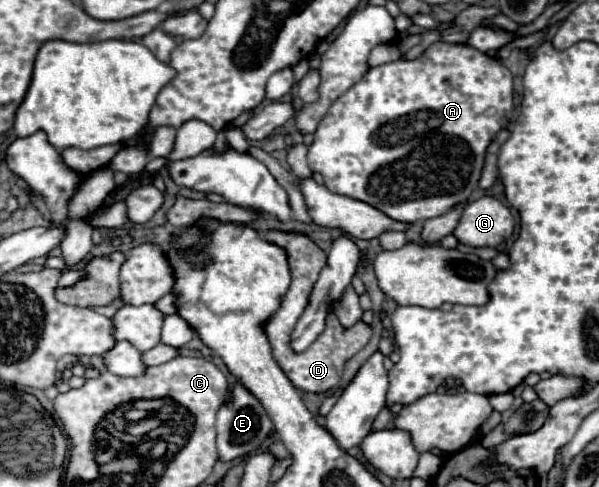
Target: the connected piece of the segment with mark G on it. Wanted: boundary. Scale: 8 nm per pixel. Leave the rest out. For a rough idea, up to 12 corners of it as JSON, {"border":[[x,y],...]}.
{"border":[[494,197],[464,207],[454,235],[498,247],[514,233],[510,209]]}

